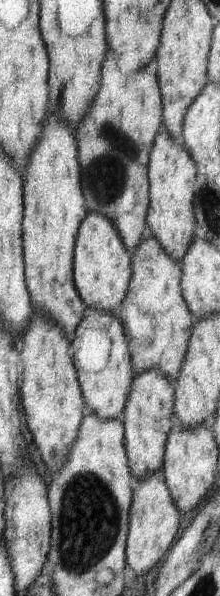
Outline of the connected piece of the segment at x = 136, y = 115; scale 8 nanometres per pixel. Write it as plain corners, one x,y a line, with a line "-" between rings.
108,51
101,90
75,131
88,209
113,221
130,252
141,244
148,231
149,159
163,123
163,97
157,71
158,60
154,58
142,68
140,75
126,77
118,69
118,57

